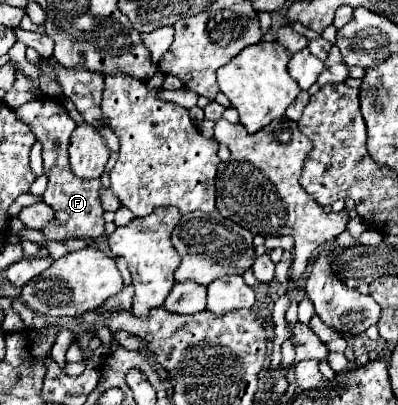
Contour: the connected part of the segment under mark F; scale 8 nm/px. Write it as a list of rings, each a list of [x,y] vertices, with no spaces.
[[[38,96],[16,110],[16,116],[30,126],[36,134],[38,142],[42,144],[42,160],[44,160],[44,174],[48,176],[48,188],[42,200],[54,210],[54,218],[42,228],[46,240],[70,240],[70,238],[98,238],[104,234],[104,210],[100,200],[100,178],[94,180],[80,180],[70,170],[68,162],[68,142],[70,134],[76,128],[74,120],[68,116],[64,104],[50,96]]]

